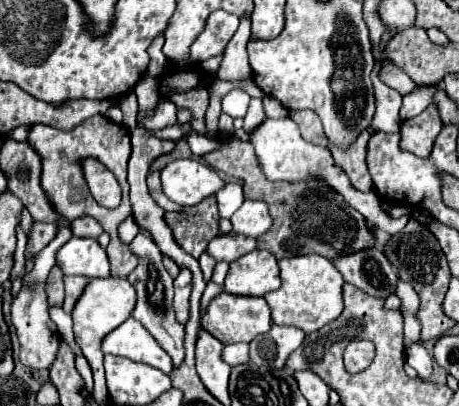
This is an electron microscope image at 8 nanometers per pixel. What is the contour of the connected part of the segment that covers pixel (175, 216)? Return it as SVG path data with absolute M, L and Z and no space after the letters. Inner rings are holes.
M214 196L204 199L197 207L187 207L185 213L165 213L173 239L183 251L195 259L207 249L209 241L219 234L219 215Z

